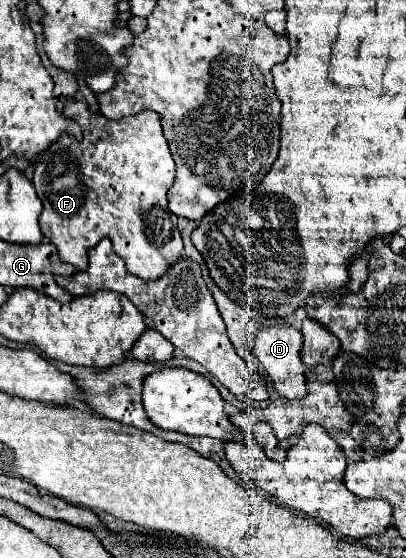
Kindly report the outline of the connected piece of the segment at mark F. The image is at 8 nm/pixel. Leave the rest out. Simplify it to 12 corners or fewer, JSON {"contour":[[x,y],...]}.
{"contour":[[68,101],[84,133],[34,165],[40,229],[88,269],[108,237],[160,279],[182,257],[160,117]]}

